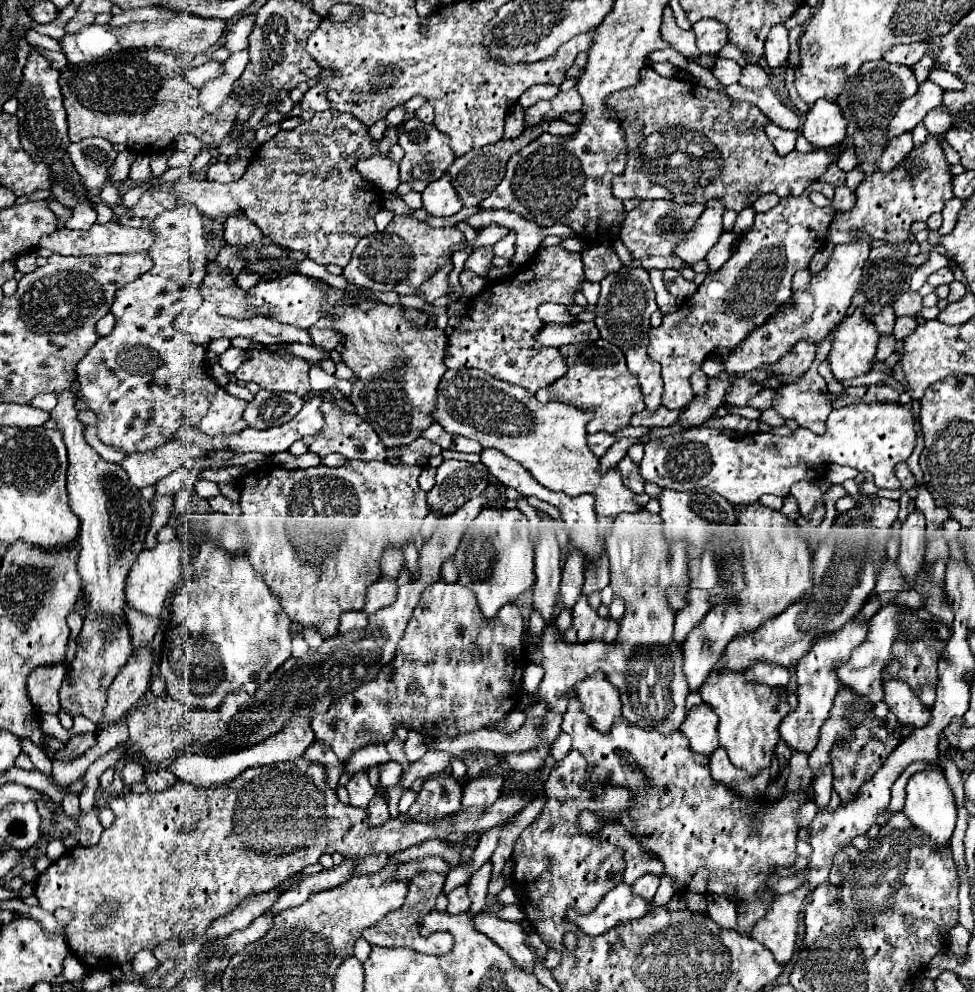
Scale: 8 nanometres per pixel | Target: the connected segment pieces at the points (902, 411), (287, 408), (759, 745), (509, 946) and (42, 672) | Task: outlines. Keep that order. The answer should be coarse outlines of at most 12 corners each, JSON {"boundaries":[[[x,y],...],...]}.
{"boundaries":[[[900,404],[832,410],[826,434],[712,428],[646,442],[640,474],[734,506],[828,464],[898,490],[916,446]],[[260,390],[244,410],[250,428],[268,430],[294,418],[304,400]],[[710,670],[698,690],[720,746],[750,776],[770,766],[790,712],[744,670]],[[494,914],[472,918],[524,972],[540,960],[518,922]],[[64,664],[36,668],[28,676],[38,712],[58,712]]]}

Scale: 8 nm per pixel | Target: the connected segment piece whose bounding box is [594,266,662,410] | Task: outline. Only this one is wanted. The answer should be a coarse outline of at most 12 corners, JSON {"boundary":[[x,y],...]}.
{"boundary":[[622,266],[602,282],[594,324],[620,346],[648,410],[660,364],[646,352],[658,310],[650,274]]}

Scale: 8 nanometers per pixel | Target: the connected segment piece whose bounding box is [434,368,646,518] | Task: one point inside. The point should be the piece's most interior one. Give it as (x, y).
(548, 438)

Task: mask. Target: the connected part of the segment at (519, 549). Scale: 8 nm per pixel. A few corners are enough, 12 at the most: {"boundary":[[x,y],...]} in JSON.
{"boundary":[[484,508],[454,562],[496,616],[536,582],[526,516]]}

